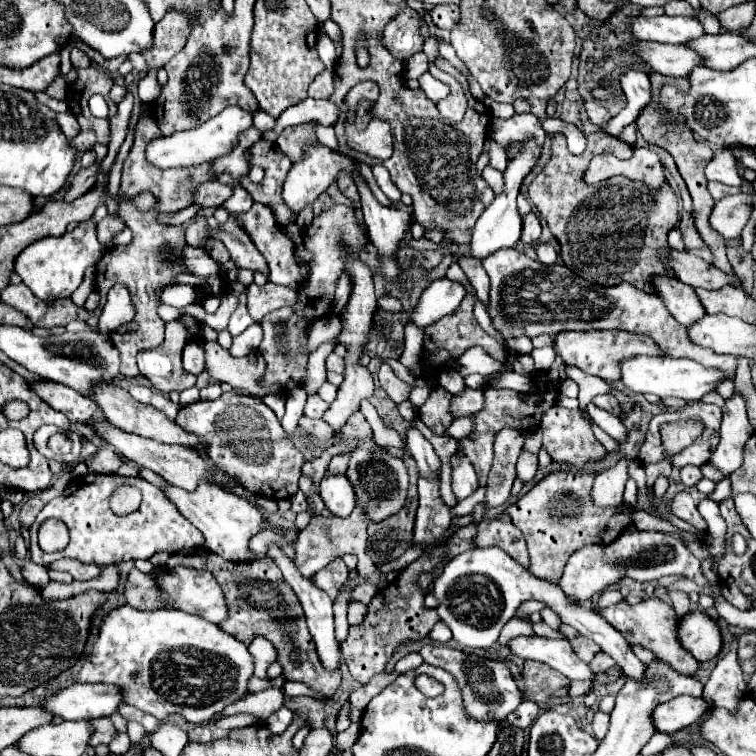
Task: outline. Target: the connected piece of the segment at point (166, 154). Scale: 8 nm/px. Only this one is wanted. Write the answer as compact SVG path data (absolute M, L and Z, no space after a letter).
M232 105L232 107L226 107L220 115L212 117L210 121L206 121L204 125L196 127L196 129L180 131L180 133L174 133L170 137L162 137L162 139L154 139L148 145L146 157L148 157L148 161L152 165L158 165L162 169L182 167L182 165L198 165L202 161L214 161L214 159L222 157L224 153L232 151L232 147L236 145L238 133L246 131L250 125L252 125L252 115L246 113L238 105Z

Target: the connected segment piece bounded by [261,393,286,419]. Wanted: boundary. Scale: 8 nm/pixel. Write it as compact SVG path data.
M267 394L261 400L271 409L274 409L276 417L280 419L285 414L285 402L286 398L281 394Z

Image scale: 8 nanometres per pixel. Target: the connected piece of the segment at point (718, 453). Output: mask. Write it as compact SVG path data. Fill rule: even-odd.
M734 393L730 401L726 401L726 413L720 429L720 443L710 457L710 465L714 465L722 475L732 475L742 465L742 449L750 435L754 433L752 425L746 417L746 403L742 395Z

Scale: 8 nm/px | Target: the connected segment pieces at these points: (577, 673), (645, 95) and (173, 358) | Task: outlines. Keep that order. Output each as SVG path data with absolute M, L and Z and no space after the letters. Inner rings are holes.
M516 637L510 641L510 651L520 655L522 659L536 659L552 669L560 671L568 679L580 681L596 681L596 673L588 667L588 663L580 661L578 655L572 651L566 639L546 639L546 637Z
M640 69L624 71L620 75L620 85L622 85L622 91L626 95L626 105L618 115L614 115L608 123L602 125L602 131L612 135L612 137L618 137L626 125L636 121L642 107L646 103L650 103L650 99L652 99L650 81L648 81L646 71L640 71Z
M178 321L166 325L166 339L162 345L138 353L140 373L160 393L184 391L196 385L196 377L182 367L182 349L186 345L186 327Z

